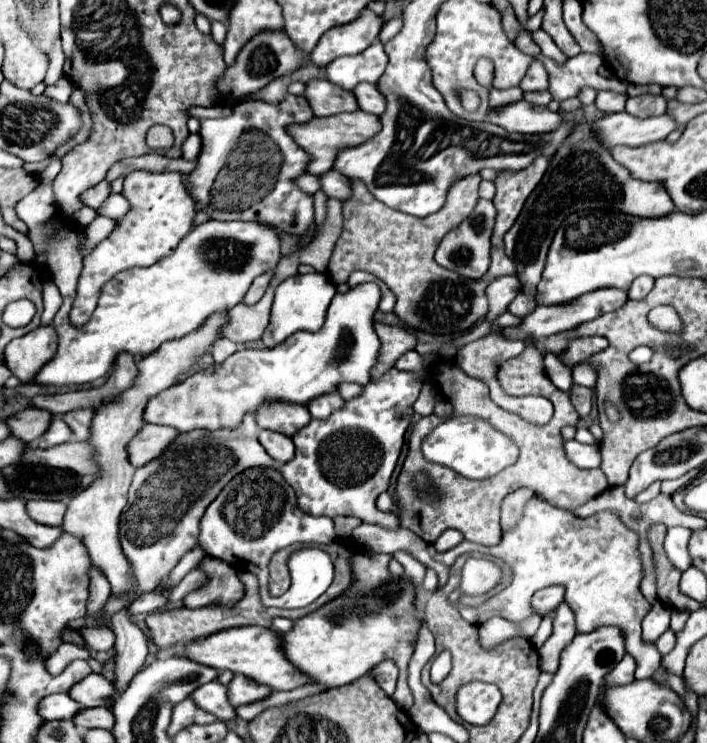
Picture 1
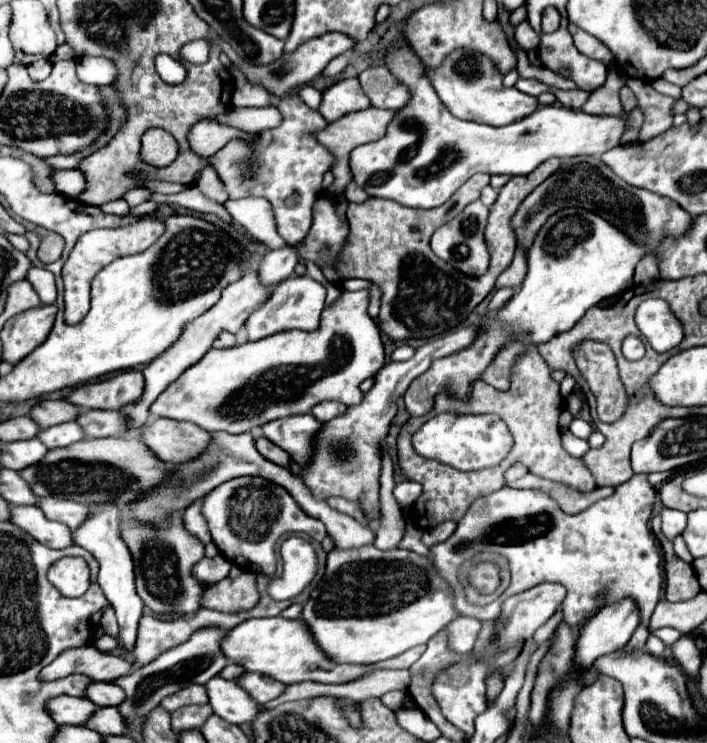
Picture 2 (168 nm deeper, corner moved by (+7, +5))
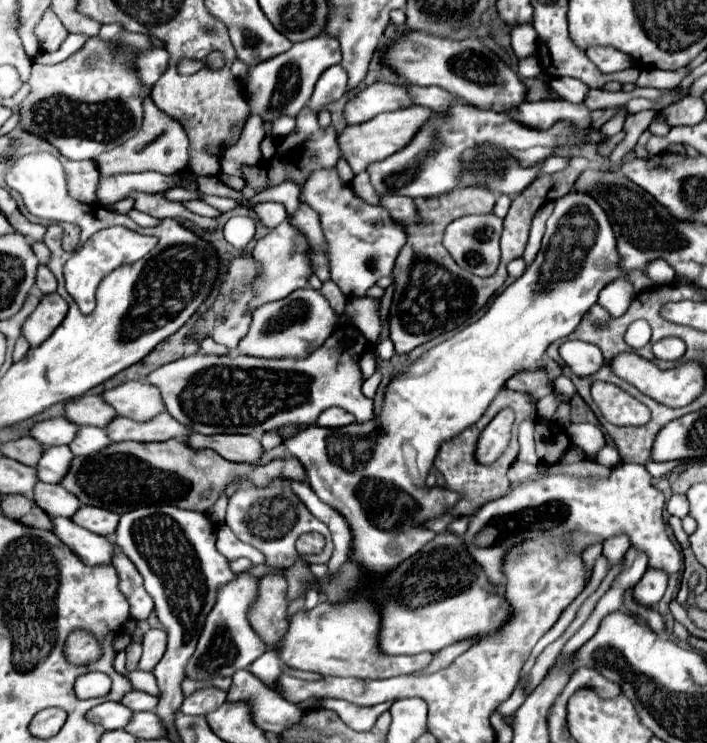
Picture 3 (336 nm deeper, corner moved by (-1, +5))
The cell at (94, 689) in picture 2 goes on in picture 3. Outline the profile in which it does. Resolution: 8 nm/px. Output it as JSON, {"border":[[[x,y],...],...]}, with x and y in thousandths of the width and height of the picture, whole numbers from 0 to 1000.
{"border":[[[187,929],[175,937],[173,942],[175,950],[181,950],[184,956],[190,958],[198,958],[198,956],[218,956],[223,950],[223,939],[221,937],[212,937],[207,931],[198,931],[198,929]]]}

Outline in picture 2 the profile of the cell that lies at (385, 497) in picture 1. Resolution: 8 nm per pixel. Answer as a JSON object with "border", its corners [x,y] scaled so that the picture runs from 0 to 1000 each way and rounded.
{"border":[[[566,649],[566,651],[560,651],[560,657],[557,657],[557,670],[560,670],[560,676],[566,678],[566,684],[574,684],[574,681],[583,681],[586,676],[588,676],[588,670],[594,668],[594,662],[597,662],[597,654],[594,651],[588,651],[588,649]]]}

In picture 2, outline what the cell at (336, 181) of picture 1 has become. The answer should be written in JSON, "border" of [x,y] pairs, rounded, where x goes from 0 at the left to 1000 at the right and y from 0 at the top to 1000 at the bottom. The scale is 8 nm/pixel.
{"border":[[[495,242],[495,248],[489,250],[487,261],[489,261],[489,269],[492,269],[492,272],[515,272],[515,269],[521,266],[521,261],[518,261],[512,253],[506,253],[506,250],[501,248],[501,242]]]}

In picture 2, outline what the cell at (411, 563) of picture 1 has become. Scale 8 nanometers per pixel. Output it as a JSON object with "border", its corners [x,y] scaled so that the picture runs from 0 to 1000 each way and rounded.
{"border":[[[679,433],[665,436],[642,445],[628,447],[622,452],[614,452],[601,460],[588,476],[574,485],[574,487],[549,487],[532,506],[529,506],[529,520],[515,530],[512,544],[504,544],[501,549],[492,549],[489,557],[475,560],[475,565],[458,568],[450,584],[444,587],[441,595],[441,611],[433,627],[424,627],[421,622],[410,622],[410,635],[427,643],[427,649],[438,657],[441,668],[447,673],[464,673],[467,668],[489,670],[495,676],[506,676],[515,686],[515,694],[523,705],[535,705],[540,697],[537,689],[537,630],[540,630],[540,608],[543,608],[543,595],[552,579],[552,571],[563,555],[560,538],[571,533],[577,525],[580,514],[600,503],[611,485],[636,479],[642,474],[651,474],[653,468],[670,463],[670,455],[676,455],[679,447]]]}

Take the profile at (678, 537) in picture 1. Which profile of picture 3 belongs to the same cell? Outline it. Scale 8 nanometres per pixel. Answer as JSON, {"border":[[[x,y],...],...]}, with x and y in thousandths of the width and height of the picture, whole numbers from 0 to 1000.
{"border":[[[953,665],[945,678],[942,678],[942,686],[950,692],[950,694],[959,694],[959,697],[967,697],[976,686],[973,686],[973,670],[967,665]]]}

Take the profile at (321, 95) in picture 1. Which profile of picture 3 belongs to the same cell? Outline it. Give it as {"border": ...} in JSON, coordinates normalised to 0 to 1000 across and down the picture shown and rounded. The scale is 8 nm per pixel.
{"border":[[[532,110],[515,118],[504,132],[498,132],[489,140],[487,159],[492,167],[512,167],[540,151],[577,145],[583,140],[586,137],[580,135],[580,124],[574,124],[574,118],[546,110]]]}

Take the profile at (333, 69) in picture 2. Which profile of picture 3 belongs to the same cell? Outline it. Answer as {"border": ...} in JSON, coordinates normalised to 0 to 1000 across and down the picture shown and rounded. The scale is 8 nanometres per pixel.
{"border":[[[481,86],[467,89],[467,92],[453,102],[453,108],[447,110],[444,127],[441,127],[438,137],[436,137],[438,148],[450,153],[455,145],[461,145],[464,140],[470,140],[470,137],[475,137],[478,132],[484,132],[487,124],[489,124],[489,110],[492,110],[489,94],[487,94]]]}

